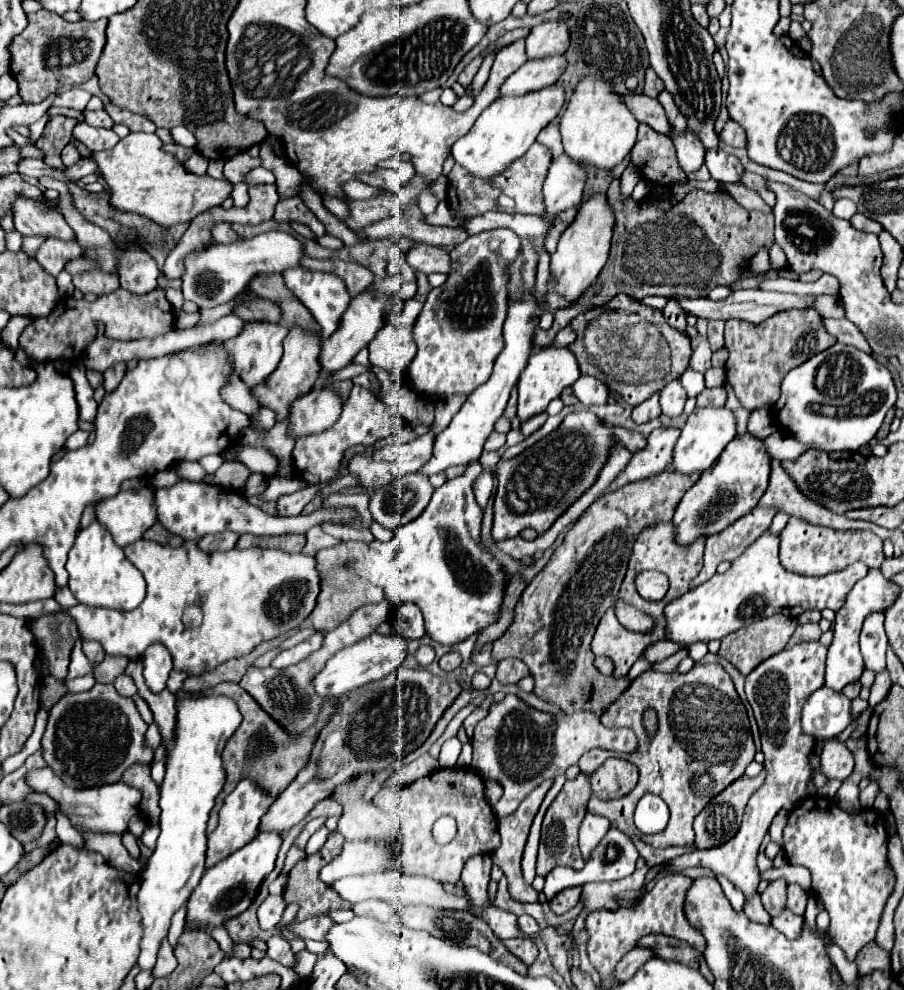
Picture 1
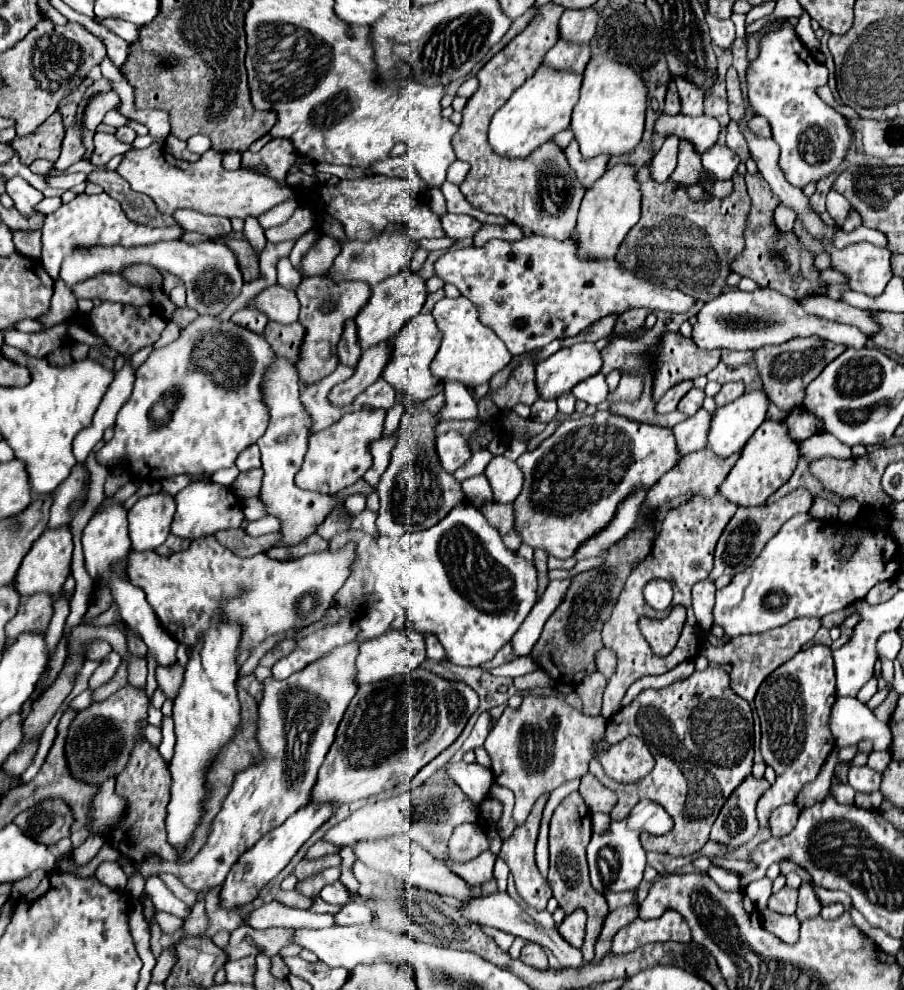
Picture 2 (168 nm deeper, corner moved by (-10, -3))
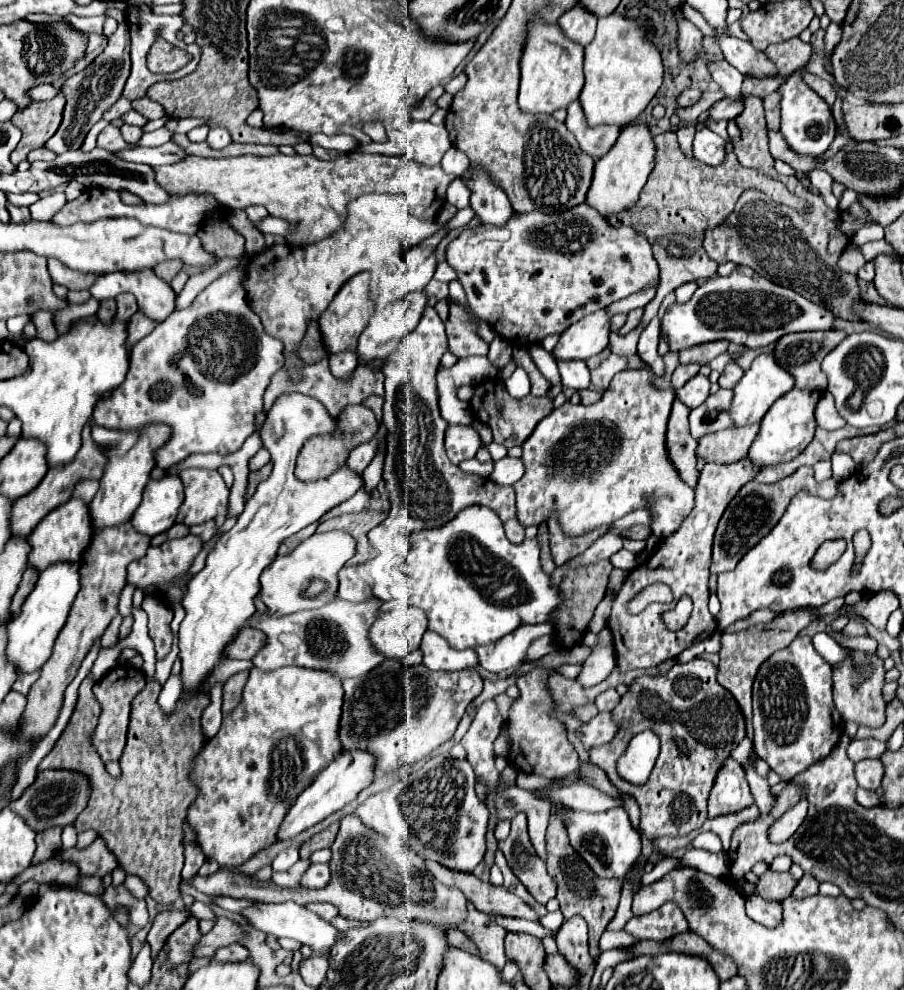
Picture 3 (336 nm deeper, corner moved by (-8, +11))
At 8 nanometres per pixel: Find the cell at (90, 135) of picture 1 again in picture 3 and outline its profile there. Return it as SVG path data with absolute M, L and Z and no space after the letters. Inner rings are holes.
M109 124L97 138L97 146L105 148L105 150L111 150L111 152L119 152L119 150L129 150L133 146L129 146L123 138L121 138L121 132L117 126ZM117 148L117 150L115 150Z

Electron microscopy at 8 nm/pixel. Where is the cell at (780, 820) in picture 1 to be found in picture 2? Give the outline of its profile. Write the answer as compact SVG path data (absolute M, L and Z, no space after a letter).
M809 878L809 884L811 884L811 888L815 890L815 894L817 894L817 898L819 898L819 902L821 902L823 906L841 902L841 904L845 906L845 910L849 910L849 906L851 906L851 898L849 898L845 892L839 892L839 890L835 890L835 892L833 892L833 890L825 890L825 888L817 886L817 884L813 882L813 878Z

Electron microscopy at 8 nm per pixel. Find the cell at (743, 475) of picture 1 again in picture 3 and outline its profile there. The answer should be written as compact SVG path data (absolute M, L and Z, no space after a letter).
M793 388L789 394L785 394L785 398L779 398L777 406L773 406L773 410L769 410L769 414L765 414L765 418L761 420L761 428L749 450L749 458L755 460L759 466L769 466L777 462L789 462L797 454L801 454L801 450L805 450L805 446L813 440L817 428L815 406L819 398L821 398L819 390L799 388Z

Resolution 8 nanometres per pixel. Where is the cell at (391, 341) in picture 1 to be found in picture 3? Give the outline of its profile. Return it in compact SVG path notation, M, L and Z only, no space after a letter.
M429 306L419 326L385 360L383 426L387 426L389 438L383 480L389 490L391 510L383 526L409 530L409 534L429 528L441 528L447 522L451 522L459 510L471 504L479 504L489 506L493 512L497 512L509 542L521 544L525 538L525 528L517 522L515 512L511 512L511 494L515 490L511 486L499 486L489 478L485 480L477 474L463 472L459 466L453 466L445 454L443 438L449 424L439 414L435 386L439 360L445 352L447 352L447 334L443 322L435 312L435 308Z

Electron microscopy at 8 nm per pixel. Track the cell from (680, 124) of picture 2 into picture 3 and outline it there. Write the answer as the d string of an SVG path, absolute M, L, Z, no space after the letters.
M739 96L739 98L725 98L725 100L717 102L717 104L709 110L709 114L711 114L713 120L721 120L721 118L725 118L725 120L735 120L735 118L743 112L743 108L745 108L743 96Z

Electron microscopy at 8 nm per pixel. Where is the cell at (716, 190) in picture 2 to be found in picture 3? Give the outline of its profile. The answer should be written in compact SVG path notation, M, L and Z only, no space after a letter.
M685 126L685 128L679 128L679 130L677 130L677 140L679 140L679 146L681 146L683 154L685 154L685 156L689 156L689 158L693 158L693 152L691 152L693 134L695 134L695 128L693 128L693 126Z

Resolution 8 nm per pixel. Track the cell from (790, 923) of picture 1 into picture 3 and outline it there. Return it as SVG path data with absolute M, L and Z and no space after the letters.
M761 896L747 898L747 916L757 924L773 928L781 922L781 914L783 914L783 908L779 902L769 902L769 900L763 900Z

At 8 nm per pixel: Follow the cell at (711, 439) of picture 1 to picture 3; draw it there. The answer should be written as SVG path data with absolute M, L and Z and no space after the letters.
M773 350L765 352L765 354L759 354L755 358L755 362L751 364L751 368L745 372L745 376L739 380L739 384L733 388L735 398L733 398L731 414L733 414L735 426L747 426L747 424L753 424L753 422L761 422L765 412L771 408L771 404L777 398L781 398L783 394L787 394L793 386L795 386L793 376L785 368L781 368Z

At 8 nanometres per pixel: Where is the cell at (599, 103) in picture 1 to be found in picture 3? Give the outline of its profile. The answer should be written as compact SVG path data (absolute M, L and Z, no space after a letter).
M613 12L599 18L595 38L585 46L585 86L579 96L589 126L615 124L623 128L633 124L657 94L661 82L661 54L659 48L647 40L647 32L623 14Z

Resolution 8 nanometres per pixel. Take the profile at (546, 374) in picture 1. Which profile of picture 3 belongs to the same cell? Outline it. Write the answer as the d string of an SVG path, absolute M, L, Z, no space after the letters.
M597 310L579 322L571 324L559 338L553 356L557 360L587 360L593 354L601 354L609 344L611 314Z

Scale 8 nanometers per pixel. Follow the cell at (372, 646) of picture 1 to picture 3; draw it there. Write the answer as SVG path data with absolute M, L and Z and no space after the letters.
M393 608L377 616L369 640L385 658L403 658L419 648L425 630L427 616L421 608Z

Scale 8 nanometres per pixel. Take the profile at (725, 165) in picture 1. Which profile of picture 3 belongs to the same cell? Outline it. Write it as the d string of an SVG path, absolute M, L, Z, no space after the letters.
M701 128L695 132L693 156L695 156L695 160L701 160L709 166L717 166L725 158L723 146L725 146L725 140L719 134L711 132L709 128Z

